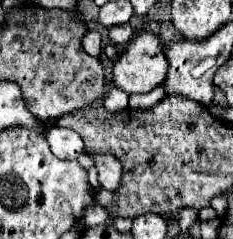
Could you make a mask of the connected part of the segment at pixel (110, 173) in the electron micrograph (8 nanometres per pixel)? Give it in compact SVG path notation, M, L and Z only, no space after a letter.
M111 154L105 156L93 156L95 158L95 166L99 170L99 182L103 188L107 190L119 190L121 188L121 176L123 176L123 166L121 162L117 162L117 158L113 158Z

